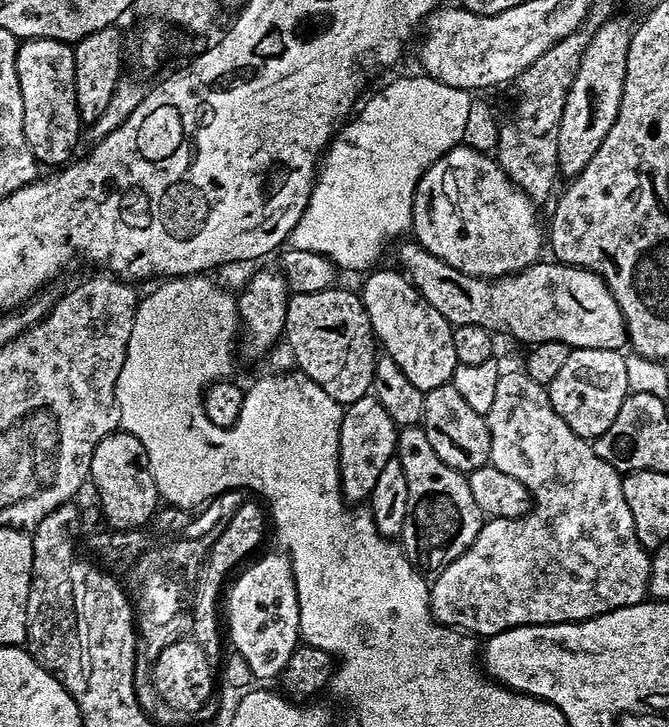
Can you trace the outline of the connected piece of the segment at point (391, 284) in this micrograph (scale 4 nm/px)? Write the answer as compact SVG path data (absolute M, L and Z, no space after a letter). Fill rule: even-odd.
M403 271L367 273L364 289L359 289L358 295L366 306L366 314L370 318L372 335L376 337L379 347L394 362L398 362L398 370L414 382L423 393L434 390L438 386L451 381L456 369L454 354L453 325L448 323L426 298L412 285L411 280Z

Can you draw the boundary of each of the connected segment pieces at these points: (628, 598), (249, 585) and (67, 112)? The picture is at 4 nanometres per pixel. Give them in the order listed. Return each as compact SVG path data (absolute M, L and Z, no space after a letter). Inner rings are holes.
M523 370L516 372L501 371L498 378L498 386L494 390L494 402L486 413L488 429L492 435L492 459L491 463L496 468L501 468L510 478L518 478L522 486L528 488L530 504L528 512L511 520L510 518L485 519L478 538L464 553L454 562L447 564L445 568L435 573L430 584L430 599L432 601L432 617L440 624L448 628L463 630L469 634L475 634L480 638L487 638L498 634L502 630L510 630L527 624L569 624L575 620L589 620L595 616L601 616L607 612L613 612L626 606L644 603L648 593L648 579L650 578L651 560L649 549L640 544L640 539L634 526L634 514L630 514L630 506L626 506L626 498L622 494L622 474L610 462L598 458L595 447L589 441L583 440L554 410L554 406L548 397L547 387L534 378L530 378Z
M283 551L268 552L261 560L255 560L247 565L249 568L236 581L231 581L232 589L231 584L227 589L226 640L227 643L228 640L232 643L231 651L246 658L246 666L250 666L253 681L275 681L284 671L286 662L290 662L290 654L294 654L301 643L298 590L292 573L292 563Z
M24 40L16 49L18 86L22 86L22 110L26 142L41 164L63 166L73 159L82 125L74 98L73 45L63 40Z

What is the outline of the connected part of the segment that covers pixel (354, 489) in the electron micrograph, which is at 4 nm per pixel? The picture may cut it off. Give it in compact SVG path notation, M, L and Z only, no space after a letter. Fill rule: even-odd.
M371 394L344 408L344 422L340 429L340 493L349 505L356 506L359 500L369 499L378 474L385 469L386 462L395 457L398 426L390 414L384 414L372 408Z

